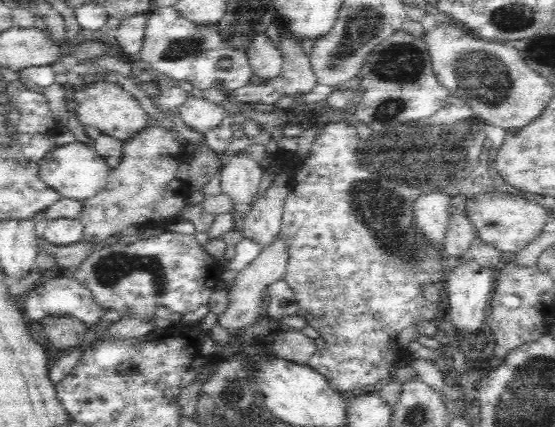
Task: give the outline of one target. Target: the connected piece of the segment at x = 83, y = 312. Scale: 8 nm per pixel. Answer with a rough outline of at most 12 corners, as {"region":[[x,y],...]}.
{"region":[[43,278],[23,297],[31,323],[71,315],[89,328],[102,308],[76,278]]}

